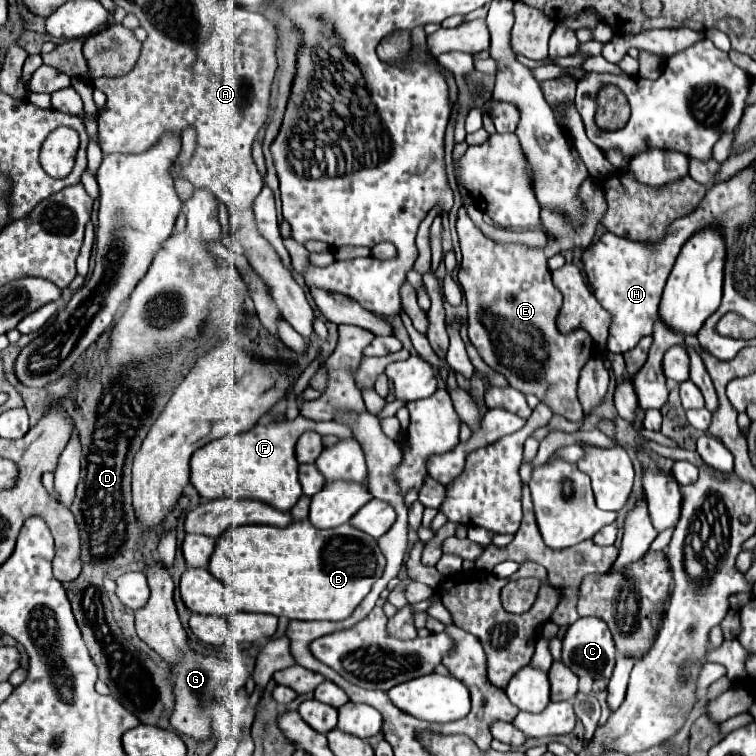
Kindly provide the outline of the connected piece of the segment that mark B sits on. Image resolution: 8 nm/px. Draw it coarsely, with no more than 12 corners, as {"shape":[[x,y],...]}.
{"shape":[[345,523],[237,525],[209,573],[223,615],[343,621],[383,575]]}

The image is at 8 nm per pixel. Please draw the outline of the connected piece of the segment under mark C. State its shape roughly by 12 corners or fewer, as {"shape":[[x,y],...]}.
{"shape":[[597,617],[563,635],[561,663],[609,681],[615,643]]}

